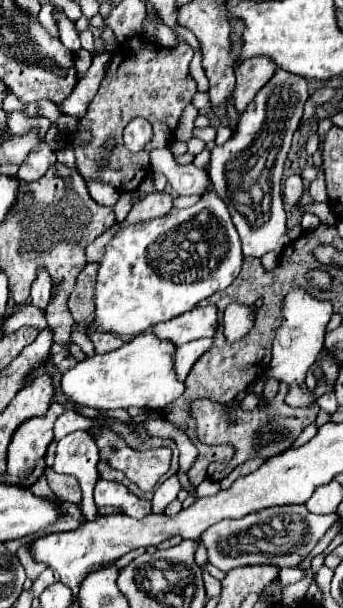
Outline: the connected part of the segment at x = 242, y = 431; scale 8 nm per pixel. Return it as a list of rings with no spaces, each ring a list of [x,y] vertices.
[[[281,384],[277,396],[273,400],[269,400],[265,408],[257,408],[251,412],[241,410],[237,400],[233,400],[229,404],[219,404],[219,402],[213,402],[209,398],[197,398],[195,402],[191,402],[191,416],[197,420],[199,442],[203,442],[207,446],[231,444],[235,448],[235,454],[229,462],[225,462],[225,464],[213,462],[209,466],[209,478],[211,480],[221,482],[233,468],[237,468],[239,464],[243,464],[249,458],[271,458],[275,454],[284,452],[294,442],[291,439],[296,439],[305,427],[315,422],[317,412],[319,412],[317,406],[291,408],[283,402],[285,394],[287,394],[287,386]]]

